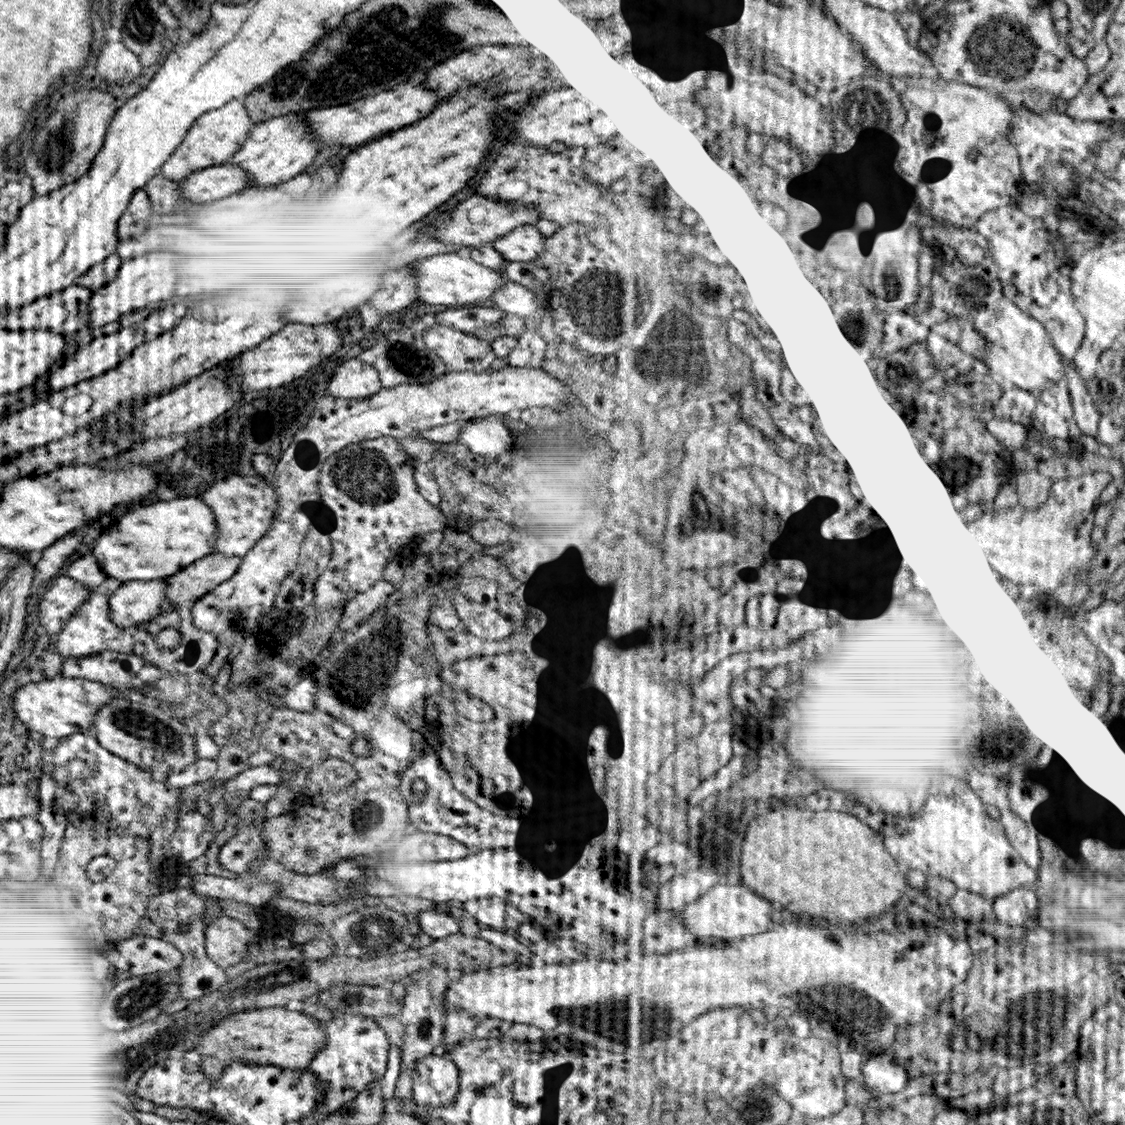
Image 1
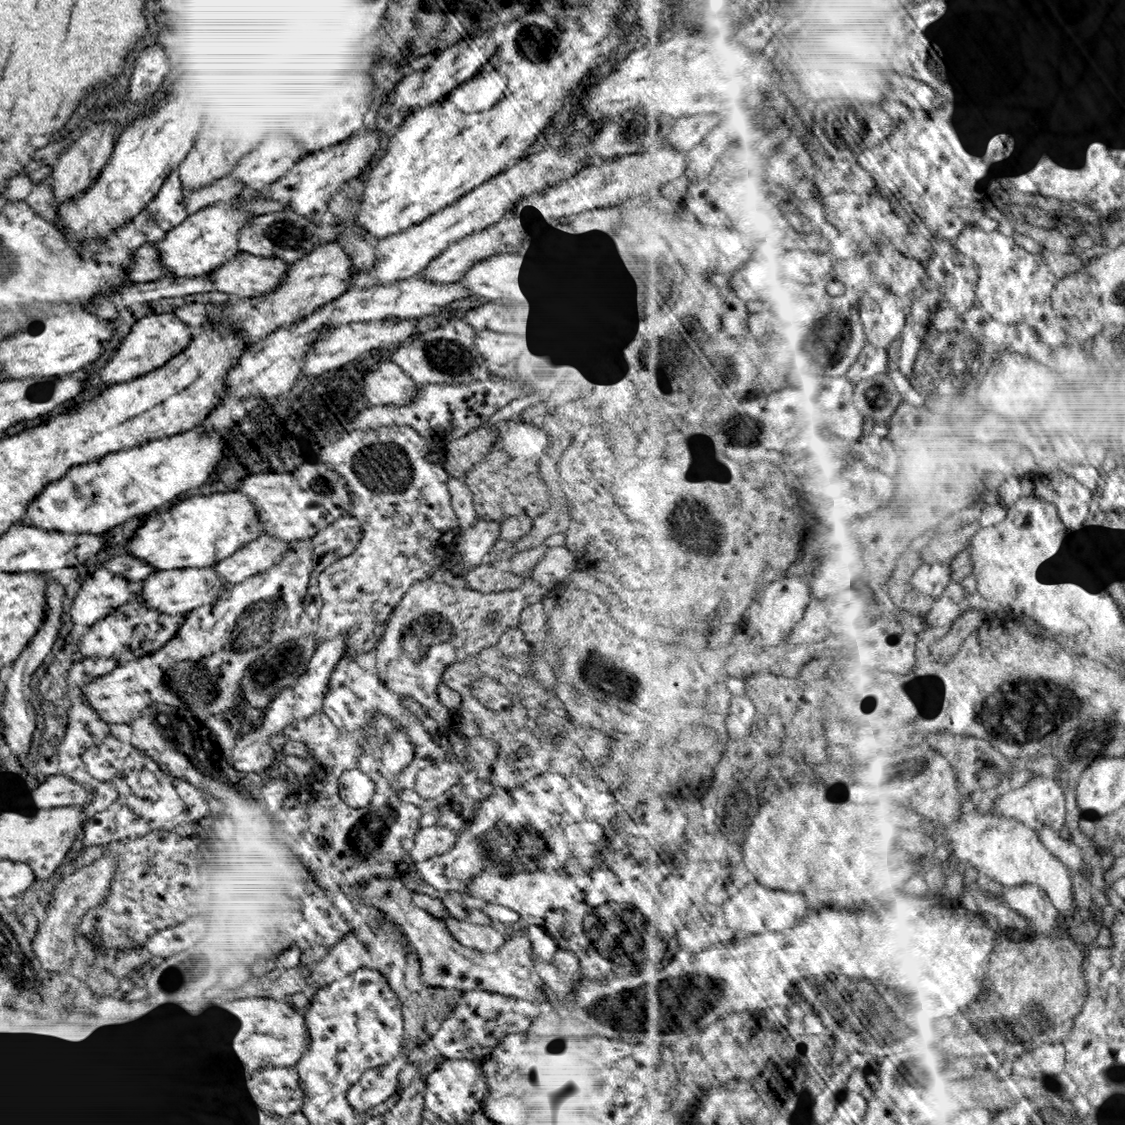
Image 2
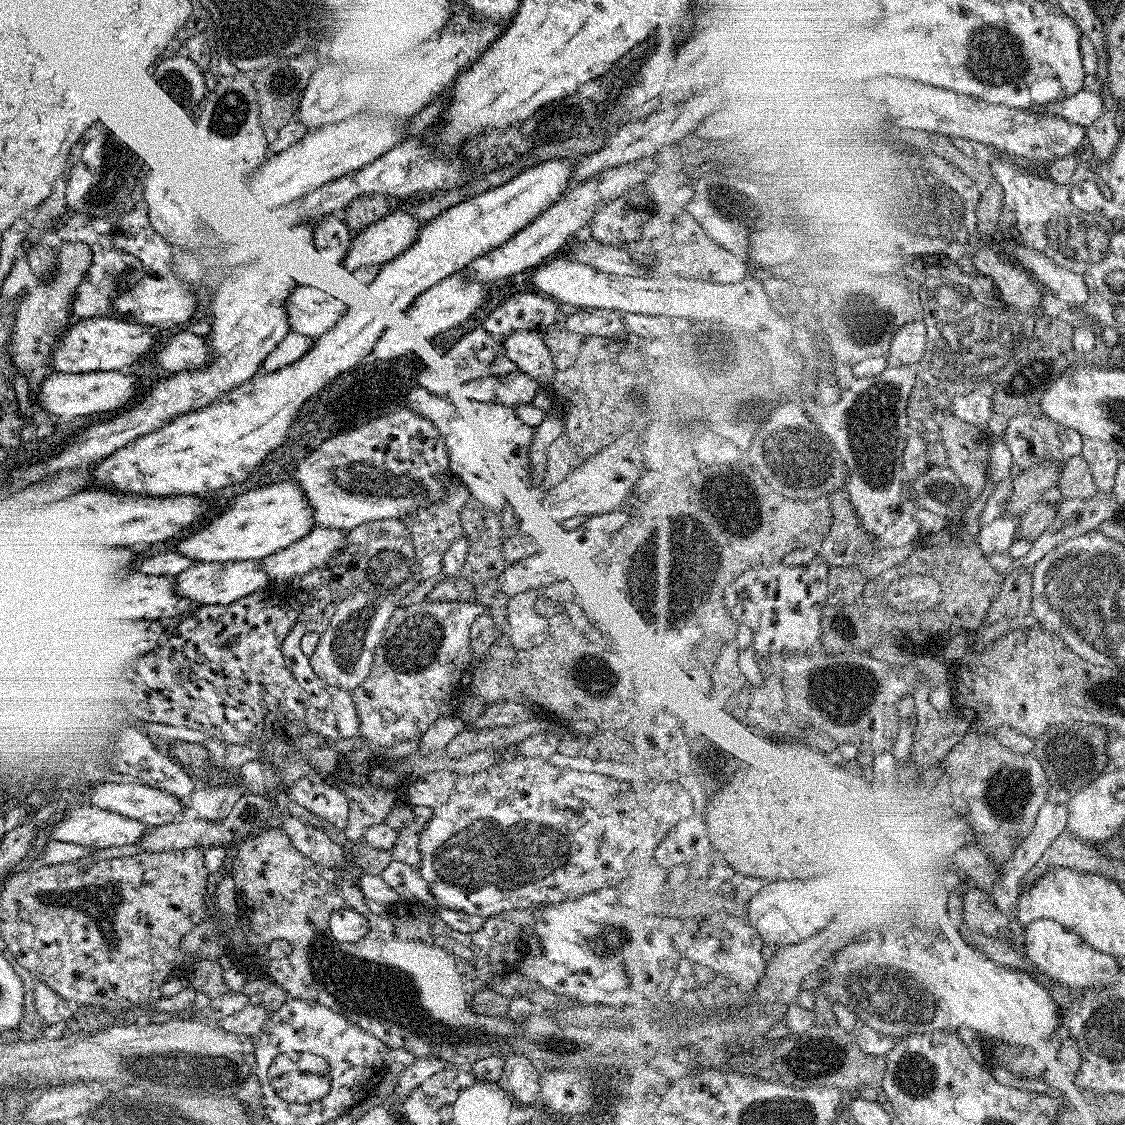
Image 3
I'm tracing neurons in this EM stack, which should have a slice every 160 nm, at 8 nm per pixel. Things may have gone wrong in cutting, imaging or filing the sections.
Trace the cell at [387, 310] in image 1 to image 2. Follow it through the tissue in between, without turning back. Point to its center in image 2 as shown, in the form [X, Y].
[504, 238]

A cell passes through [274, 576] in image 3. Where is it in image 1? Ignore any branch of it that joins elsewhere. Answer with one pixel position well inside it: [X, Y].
[185, 587]

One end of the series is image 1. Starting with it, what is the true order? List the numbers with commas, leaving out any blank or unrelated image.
1, 2, 3

